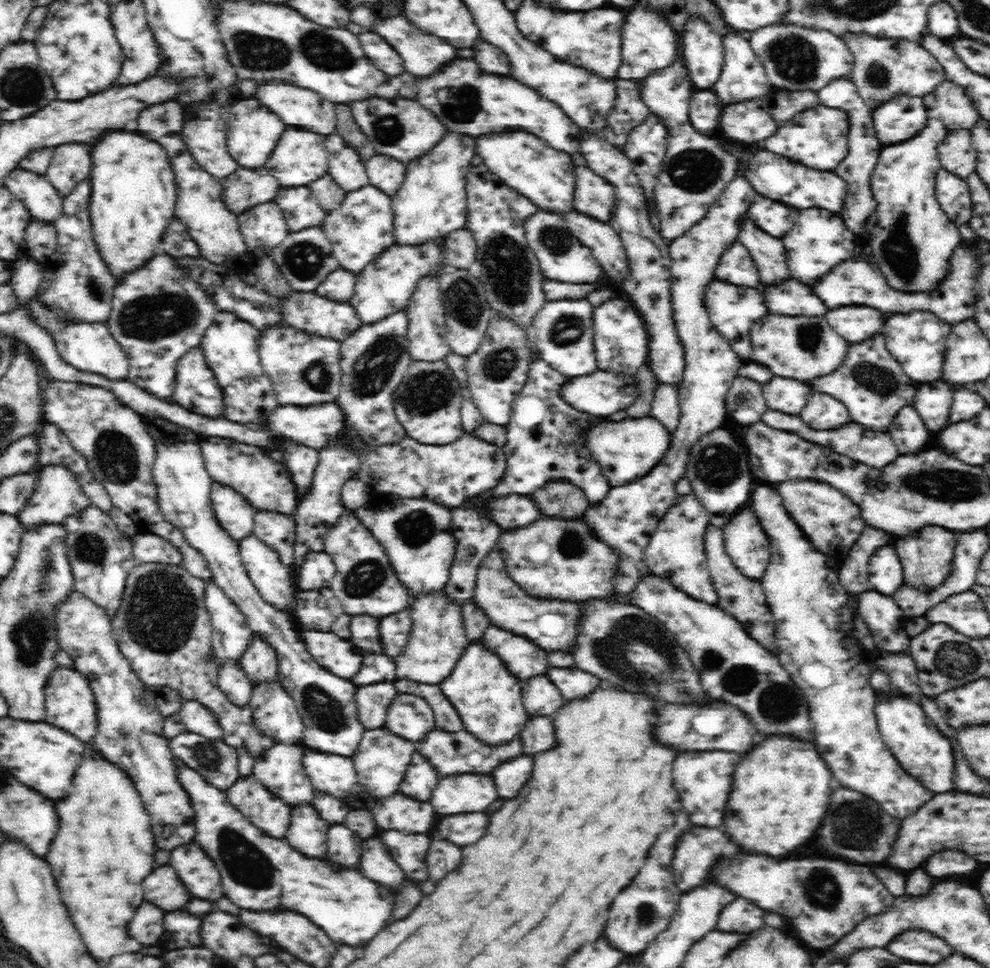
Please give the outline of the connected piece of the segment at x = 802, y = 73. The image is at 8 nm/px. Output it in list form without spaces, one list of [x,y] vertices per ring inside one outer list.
[[[781,21],[741,34],[748,38],[752,50],[763,62],[764,72],[774,88],[817,91],[830,80],[848,77],[852,68],[847,43],[828,30],[806,29]]]

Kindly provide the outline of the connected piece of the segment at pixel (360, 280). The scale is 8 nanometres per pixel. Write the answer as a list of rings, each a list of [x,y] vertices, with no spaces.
[[[438,239],[428,241],[425,245],[397,245],[390,246],[371,264],[368,264],[356,276],[355,292],[349,299],[349,304],[356,309],[357,316],[364,325],[378,322],[389,314],[407,309],[408,302],[415,294],[416,285],[423,277],[435,276],[442,273],[445,266],[441,256],[442,246]]]

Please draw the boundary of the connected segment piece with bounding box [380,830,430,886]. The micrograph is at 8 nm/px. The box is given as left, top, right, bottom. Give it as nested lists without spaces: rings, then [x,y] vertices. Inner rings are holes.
[[[398,830],[382,832],[380,838],[384,838],[384,846],[392,850],[392,858],[396,858],[396,864],[406,872],[406,878],[414,884],[422,884],[428,880],[426,870],[426,852],[430,848],[430,838],[424,834],[404,834]]]

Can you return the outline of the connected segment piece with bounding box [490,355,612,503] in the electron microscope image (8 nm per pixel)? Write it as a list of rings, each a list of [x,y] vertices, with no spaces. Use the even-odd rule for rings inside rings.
[[[537,355],[534,356],[530,375],[515,399],[507,424],[507,441],[503,446],[507,458],[505,475],[491,488],[491,496],[502,498],[508,494],[528,495],[552,479],[578,486],[590,503],[598,503],[608,494],[612,486],[602,475],[598,464],[592,461],[592,455],[584,450],[583,444],[580,447],[574,445],[578,438],[583,439],[585,435],[582,428],[600,422],[602,417],[576,411],[568,405],[562,397],[564,380],[566,377],[553,370]]]

